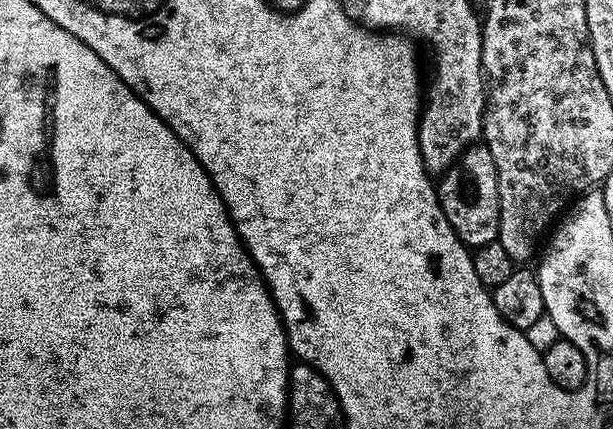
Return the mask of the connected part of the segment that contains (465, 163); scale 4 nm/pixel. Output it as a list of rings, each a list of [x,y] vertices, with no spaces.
[[[477,142],[465,148],[459,161],[460,169],[443,173],[438,184],[438,199],[448,227],[469,249],[475,250],[493,243],[500,234],[500,195],[496,181],[496,167],[490,150]]]

